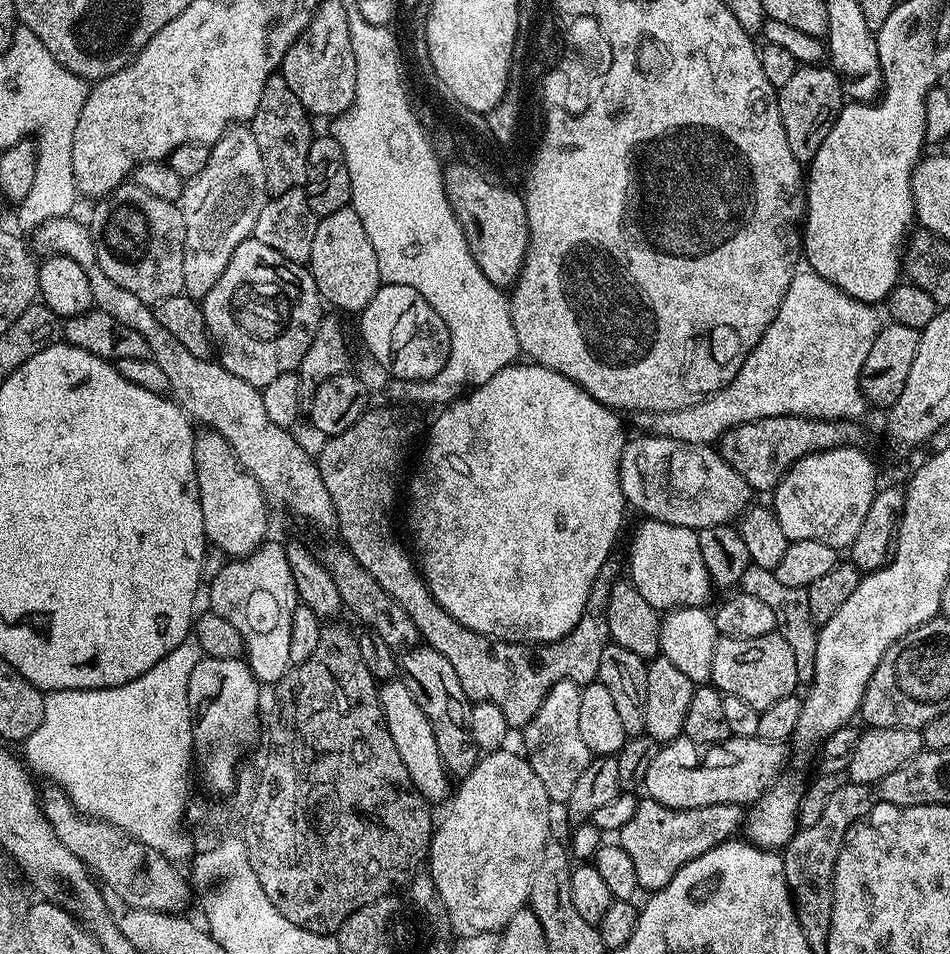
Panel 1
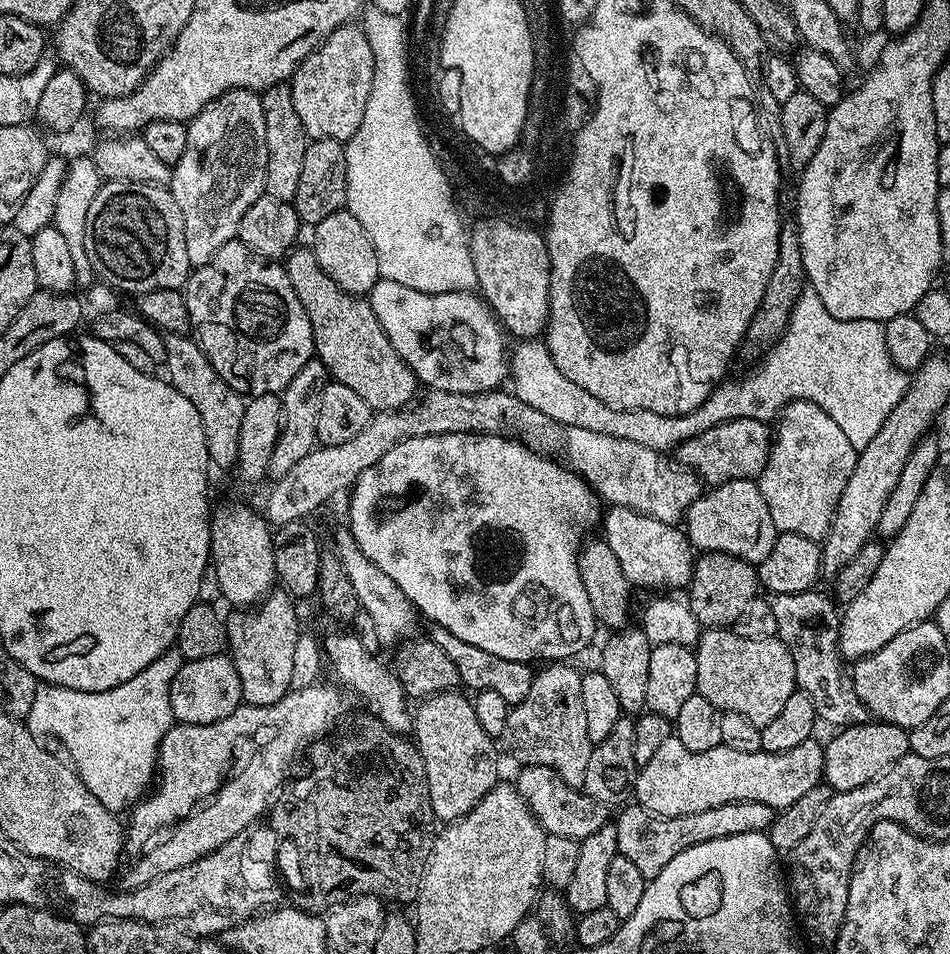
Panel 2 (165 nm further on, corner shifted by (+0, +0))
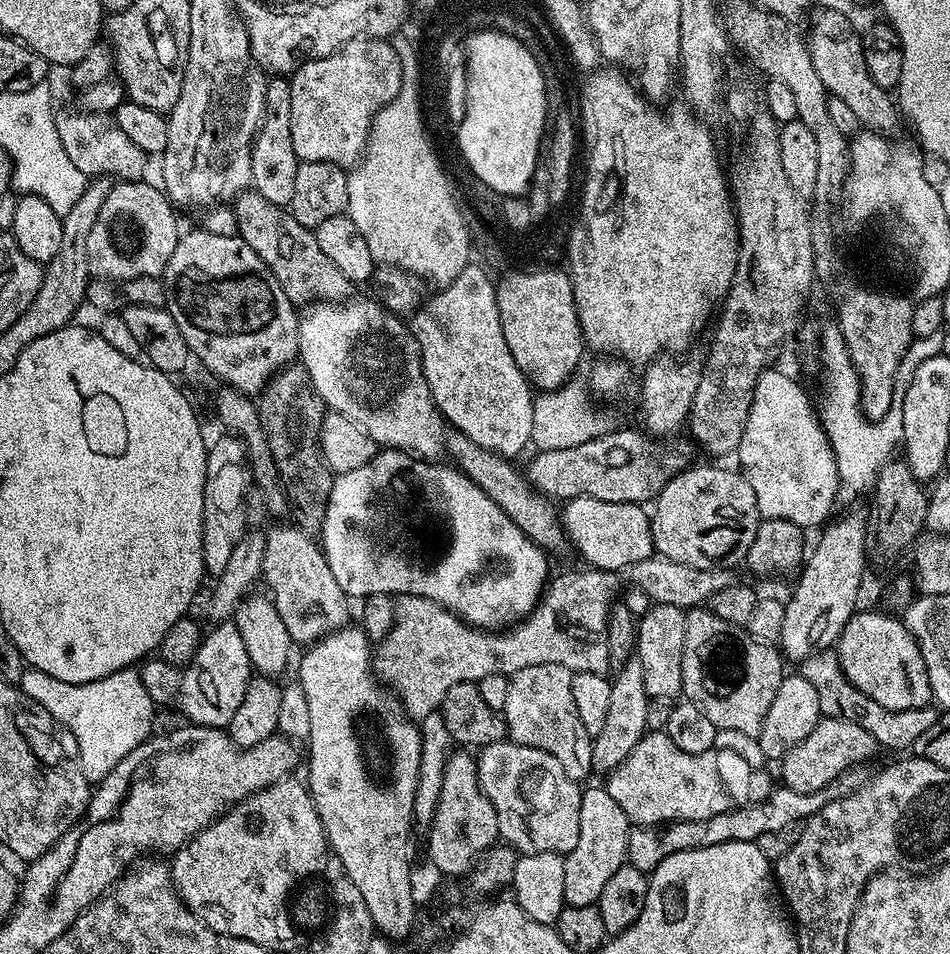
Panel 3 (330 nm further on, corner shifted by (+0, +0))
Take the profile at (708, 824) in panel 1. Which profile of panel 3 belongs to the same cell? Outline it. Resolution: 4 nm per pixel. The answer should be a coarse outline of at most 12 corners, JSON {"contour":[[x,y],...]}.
{"contour":[[846,772],[814,794],[780,786],[710,818],[629,827],[627,863],[651,874],[670,854],[807,821],[866,780]]}

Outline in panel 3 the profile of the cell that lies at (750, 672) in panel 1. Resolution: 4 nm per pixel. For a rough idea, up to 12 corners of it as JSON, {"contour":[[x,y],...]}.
{"contour":[[707,607],[686,612],[683,695],[759,737],[786,660]]}

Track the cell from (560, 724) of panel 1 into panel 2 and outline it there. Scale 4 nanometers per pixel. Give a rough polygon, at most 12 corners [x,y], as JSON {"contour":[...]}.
{"contour":[[552,662],[511,705],[503,743],[583,789],[594,747],[581,673]]}

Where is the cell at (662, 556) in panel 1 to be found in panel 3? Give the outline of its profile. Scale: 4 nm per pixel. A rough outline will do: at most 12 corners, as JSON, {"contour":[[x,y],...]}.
{"contour":[[579,496],[562,508],[585,565],[619,573],[654,555],[639,504]]}

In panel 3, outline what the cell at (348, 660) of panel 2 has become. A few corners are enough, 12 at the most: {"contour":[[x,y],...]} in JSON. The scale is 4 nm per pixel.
{"contour":[[295,523],[266,532],[262,580],[307,646],[349,623],[323,547]]}

